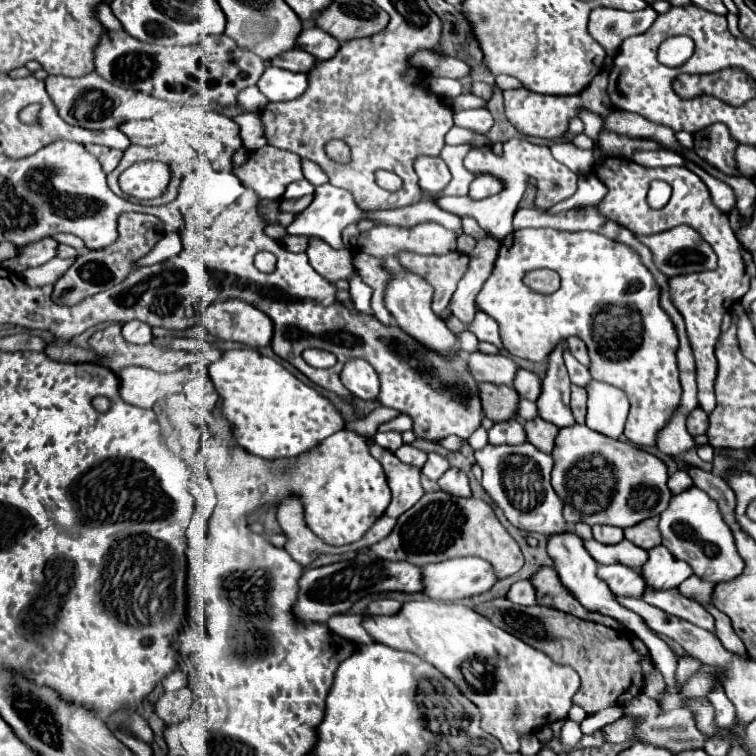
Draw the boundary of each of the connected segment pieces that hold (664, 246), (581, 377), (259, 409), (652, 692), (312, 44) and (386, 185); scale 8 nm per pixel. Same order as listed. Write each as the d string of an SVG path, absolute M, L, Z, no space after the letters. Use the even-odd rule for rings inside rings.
M676 226L660 234L640 236L638 240L650 248L656 268L668 278L716 268L712 246L690 226Z
M568 350L564 352L564 362L566 362L566 368L568 368L568 374L570 374L572 384L576 384L580 388L586 388L586 384L590 384L590 380L592 380L588 368L582 366L578 360L574 360Z
M256 350L222 352L222 358L210 364L210 378L220 394L222 416L228 420L236 444L264 460L298 458L346 424L342 412L328 398Z
M656 668L652 670L648 680L645 682L644 693L651 698L656 698L665 692L665 684L662 675Z
M312 26L312 28L304 28L298 34L296 48L304 50L304 52L310 52L316 60L328 60L338 52L340 42L334 36L330 36L328 32Z
M378 170L376 172L376 182L384 190L400 190L402 188L402 180L398 180L398 176L394 172L388 172L388 170Z

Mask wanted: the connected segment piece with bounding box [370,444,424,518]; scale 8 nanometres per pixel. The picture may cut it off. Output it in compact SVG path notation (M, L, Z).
M378 444L370 446L372 456L382 464L388 484L392 488L392 504L386 510L386 516L402 516L408 508L412 508L424 494L420 484L420 470L400 462L390 450L380 448Z

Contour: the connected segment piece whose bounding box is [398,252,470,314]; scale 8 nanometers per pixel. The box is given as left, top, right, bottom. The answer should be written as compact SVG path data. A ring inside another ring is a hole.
M400 252L398 260L408 272L422 276L434 288L432 310L436 314L440 314L450 302L470 262L470 258L462 252L450 252L442 256L422 256L416 252Z

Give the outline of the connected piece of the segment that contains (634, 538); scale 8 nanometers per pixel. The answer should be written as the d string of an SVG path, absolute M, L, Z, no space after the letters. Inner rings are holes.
M648 518L644 522L638 522L630 528L624 528L624 538L632 544L650 550L660 544L660 532L658 532L658 518Z

